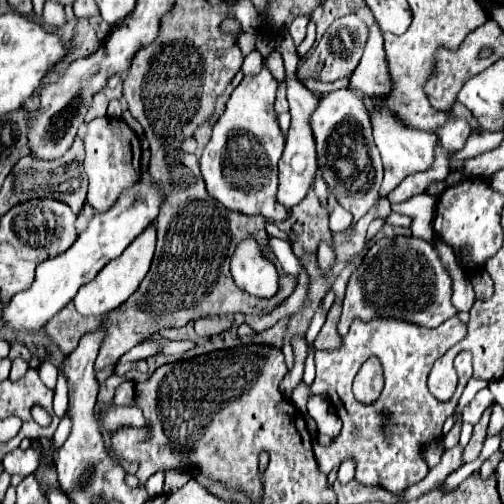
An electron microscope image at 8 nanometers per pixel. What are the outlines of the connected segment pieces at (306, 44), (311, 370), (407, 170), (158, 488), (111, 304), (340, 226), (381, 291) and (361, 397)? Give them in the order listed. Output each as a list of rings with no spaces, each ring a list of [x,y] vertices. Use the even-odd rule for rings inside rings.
[[[310,22],[310,26],[308,26],[308,34],[306,34],[304,42],[296,48],[296,52],[298,52],[298,56],[300,56],[300,58],[302,58],[302,56],[312,48],[312,44],[314,44],[314,30],[316,30],[316,24],[314,24],[314,22]]]
[[[310,348],[310,354],[308,354],[308,360],[305,360],[305,368],[303,374],[304,382],[310,386],[314,382],[315,377],[315,363],[314,363],[314,348]]]
[[[366,104],[368,112],[370,112],[370,122],[372,122],[372,132],[374,132],[374,140],[376,146],[380,150],[382,162],[384,162],[384,182],[380,188],[380,198],[386,198],[388,192],[400,184],[408,174],[426,170],[432,164],[432,154],[436,150],[436,134],[434,132],[424,132],[424,130],[416,130],[412,126],[406,126],[404,122],[400,122],[400,118],[396,118],[396,114],[392,114],[390,108],[386,106],[374,106],[374,104]]]
[[[156,472],[152,478],[148,478],[146,492],[150,494],[150,498],[156,498],[162,494],[162,486],[164,486],[164,472]]]
[[[152,224],[152,226],[148,226],[148,230],[144,230],[144,234],[140,234],[132,242],[132,246],[128,246],[128,250],[124,250],[124,254],[120,258],[114,258],[112,262],[108,262],[92,282],[88,282],[80,288],[80,292],[74,298],[76,310],[82,316],[98,316],[98,314],[106,314],[106,312],[114,310],[116,306],[120,306],[148,274],[150,262],[154,256],[154,246],[156,246],[156,226]]]
[[[336,205],[329,214],[329,228],[332,234],[348,229],[351,222],[351,213],[340,205]]]
[[[414,236],[382,238],[366,250],[360,268],[348,282],[342,316],[338,322],[338,334],[340,338],[344,338],[354,318],[372,320],[380,316],[400,318],[418,326],[436,328],[456,314],[450,300],[452,292],[452,278],[432,242]]]
[[[370,358],[368,362],[364,362],[364,366],[354,378],[352,390],[355,398],[361,403],[372,404],[378,400],[382,386],[384,386],[384,376],[380,360]]]

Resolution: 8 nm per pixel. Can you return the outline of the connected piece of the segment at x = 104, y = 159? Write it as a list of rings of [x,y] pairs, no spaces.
[[[94,118],[88,124],[84,150],[86,150],[84,172],[88,174],[90,180],[88,204],[96,212],[106,212],[122,194],[122,190],[126,190],[140,178],[140,140],[128,128],[128,124],[118,118]]]

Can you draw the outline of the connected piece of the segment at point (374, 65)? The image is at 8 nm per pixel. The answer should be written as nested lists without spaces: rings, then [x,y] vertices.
[[[370,24],[370,38],[366,42],[360,64],[350,76],[350,86],[370,98],[388,98],[392,92],[388,60],[382,46],[382,32],[376,24]]]

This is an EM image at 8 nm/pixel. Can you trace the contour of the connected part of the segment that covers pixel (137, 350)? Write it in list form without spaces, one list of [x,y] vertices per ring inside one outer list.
[[[144,342],[136,345],[120,358],[120,362],[136,361],[148,358],[160,352],[160,347],[153,342]]]

